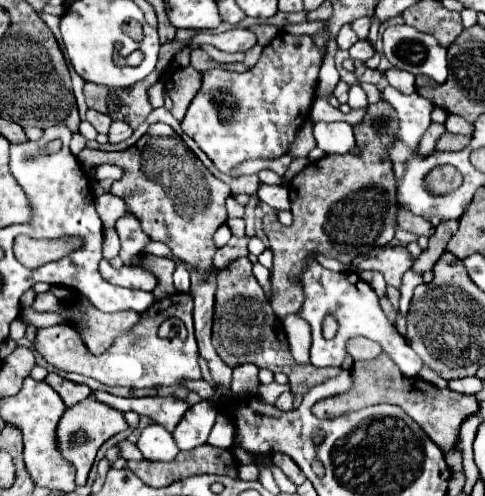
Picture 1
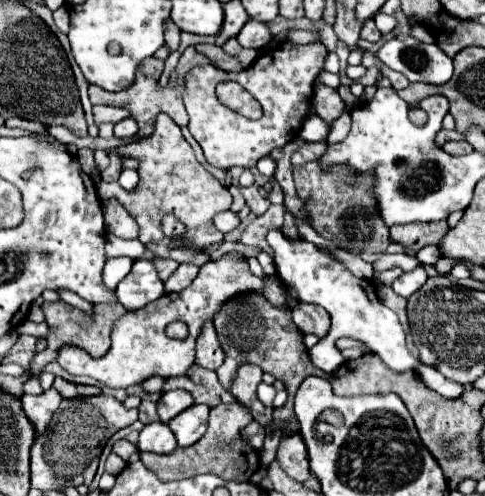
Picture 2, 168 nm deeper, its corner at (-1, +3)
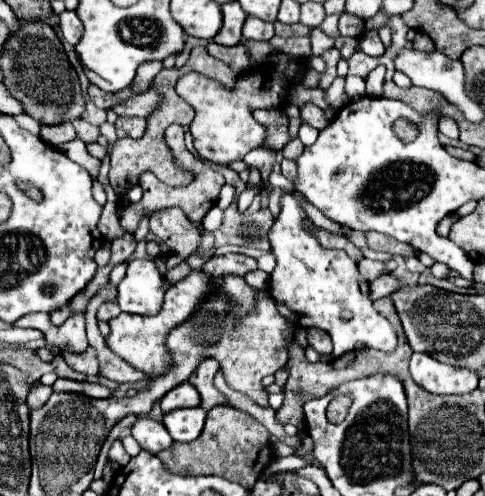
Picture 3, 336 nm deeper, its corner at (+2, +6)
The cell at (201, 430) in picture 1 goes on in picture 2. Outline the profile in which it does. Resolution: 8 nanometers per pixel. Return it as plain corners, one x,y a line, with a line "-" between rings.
193,405
169,421
169,429
177,437
179,447
189,447
203,437
207,429
207,415
209,407

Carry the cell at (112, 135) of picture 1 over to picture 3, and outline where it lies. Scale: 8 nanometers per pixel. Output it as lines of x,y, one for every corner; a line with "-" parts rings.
120,116
116,120
116,134
118,138
124,138
124,136
130,136
130,138
140,138
146,130
146,120
144,118
126,118
126,116

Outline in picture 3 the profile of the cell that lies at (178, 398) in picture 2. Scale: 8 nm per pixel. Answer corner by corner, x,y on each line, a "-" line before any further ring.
182,382
180,386
172,388
162,400
160,400
160,408
164,414
178,410
178,408
192,408
200,404
200,394
198,390
190,384
190,382

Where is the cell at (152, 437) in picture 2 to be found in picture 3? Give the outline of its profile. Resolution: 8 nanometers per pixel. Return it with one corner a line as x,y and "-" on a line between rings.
140,418
132,426
132,436
142,446
142,450
146,450
150,454
158,454
160,450
166,450
174,442
170,438
166,426
152,418

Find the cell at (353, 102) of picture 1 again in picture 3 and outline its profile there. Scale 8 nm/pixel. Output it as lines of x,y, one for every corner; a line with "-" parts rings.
348,76
346,78
346,94
350,100
360,100
362,96
366,96
364,90
364,80
358,76

